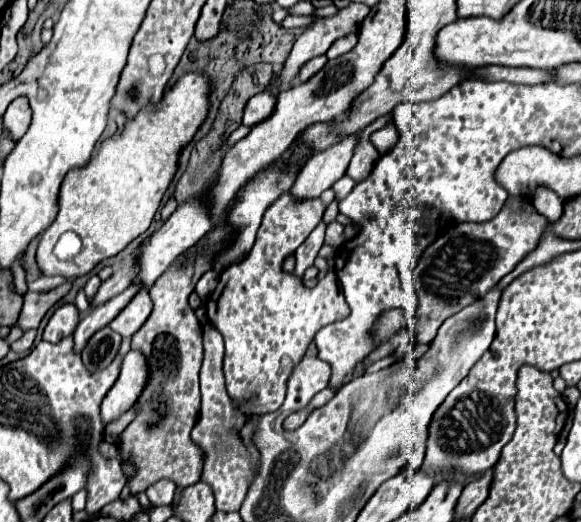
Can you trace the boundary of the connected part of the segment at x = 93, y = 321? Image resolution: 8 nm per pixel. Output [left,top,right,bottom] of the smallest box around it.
[73,286,139,354]

